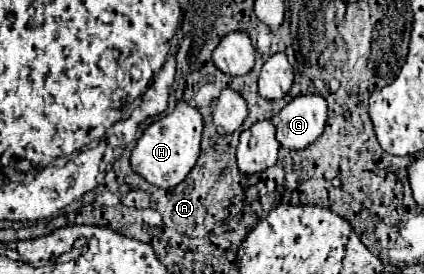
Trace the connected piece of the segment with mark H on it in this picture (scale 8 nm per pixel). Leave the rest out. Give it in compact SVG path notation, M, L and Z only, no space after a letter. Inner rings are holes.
M178 102L172 114L158 118L144 130L142 138L136 142L132 150L130 166L136 174L140 174L144 180L148 180L158 188L174 188L194 168L200 154L200 136L202 136L202 114L190 104Z

